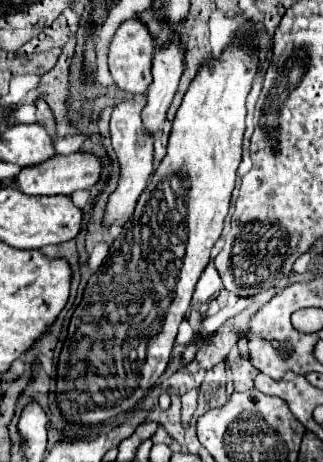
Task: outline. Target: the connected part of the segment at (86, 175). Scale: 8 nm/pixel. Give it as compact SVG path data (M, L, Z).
M76 152L76 154L68 154L68 156L56 154L54 158L38 164L34 168L24 168L18 174L18 188L26 194L50 194L50 196L72 194L76 190L92 188L100 180L100 172L102 172L100 158L90 152Z

